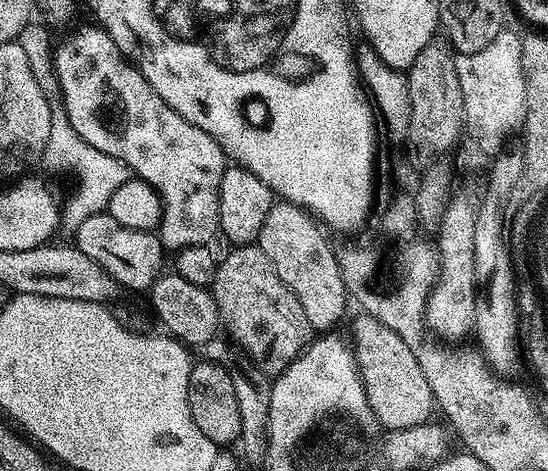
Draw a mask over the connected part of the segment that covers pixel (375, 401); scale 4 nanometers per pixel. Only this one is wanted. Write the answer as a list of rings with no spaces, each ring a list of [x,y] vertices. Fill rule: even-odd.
[[[361,313],[359,317],[356,342],[354,338],[356,363],[366,400],[370,400],[370,408],[374,408],[374,416],[378,416],[381,427],[385,431],[414,428],[414,424],[429,421],[438,410],[436,397],[426,376],[422,376],[422,368],[418,368],[418,360],[414,360],[414,352],[410,352],[410,348],[402,344],[402,336],[386,328],[382,320],[374,320],[374,316],[366,313]]]

